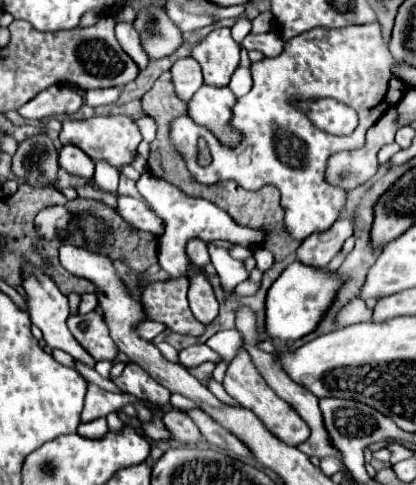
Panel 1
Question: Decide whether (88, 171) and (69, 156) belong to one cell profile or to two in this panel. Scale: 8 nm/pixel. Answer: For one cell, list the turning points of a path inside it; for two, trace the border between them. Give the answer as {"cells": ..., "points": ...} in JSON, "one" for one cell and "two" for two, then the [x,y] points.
{"cells":"one","points":[[76,163]]}

